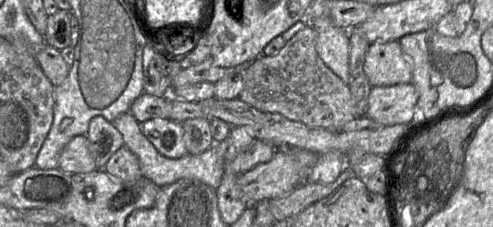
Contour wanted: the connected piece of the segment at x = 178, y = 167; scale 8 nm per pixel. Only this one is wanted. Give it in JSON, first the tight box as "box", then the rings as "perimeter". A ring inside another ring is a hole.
{"box":[111,113,227,190],"perimeter":[[[125,113],[111,122],[121,133],[126,146],[134,153],[140,163],[142,177],[151,180],[159,188],[173,184],[181,179],[196,179],[215,190],[221,184],[225,171],[225,154],[227,151],[227,139],[220,143],[214,143],[209,149],[198,155],[186,155],[182,158],[171,159],[160,154],[154,145],[147,139],[141,130],[139,123],[131,113]]]}

